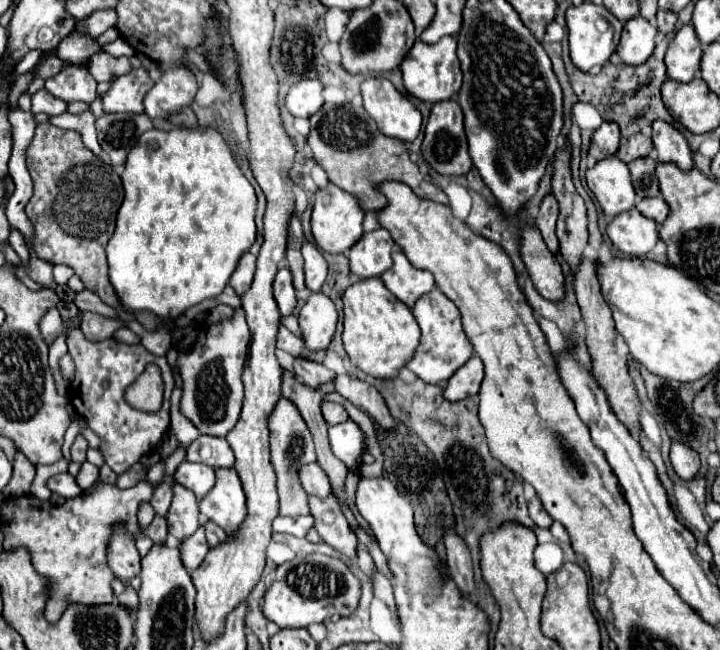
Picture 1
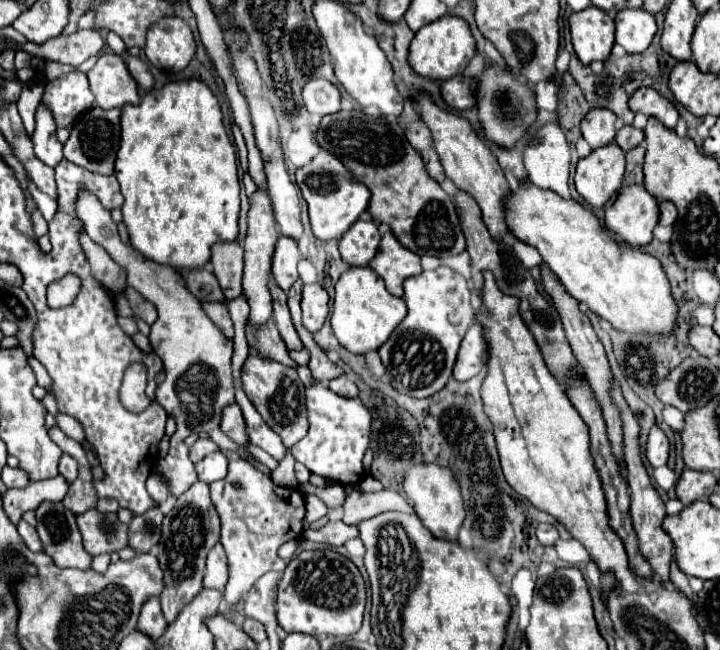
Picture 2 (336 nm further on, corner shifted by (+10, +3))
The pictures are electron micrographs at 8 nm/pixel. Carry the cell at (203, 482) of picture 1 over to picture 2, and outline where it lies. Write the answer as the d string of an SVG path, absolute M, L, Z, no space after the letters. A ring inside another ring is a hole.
M214 451L214 453L206 455L200 463L196 463L198 479L204 483L212 483L212 481L222 479L226 475L226 469L228 469L228 459L222 451Z

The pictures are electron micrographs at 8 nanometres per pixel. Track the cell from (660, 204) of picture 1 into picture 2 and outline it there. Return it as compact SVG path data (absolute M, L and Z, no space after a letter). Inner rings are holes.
M660 201L660 225L672 225L676 221L676 207L670 201Z

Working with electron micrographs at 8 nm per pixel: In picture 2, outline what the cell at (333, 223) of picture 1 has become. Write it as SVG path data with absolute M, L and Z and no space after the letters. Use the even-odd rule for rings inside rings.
M324 149L308 165L296 171L296 185L300 187L302 197L308 203L312 231L322 241L340 239L348 231L348 227L354 221L358 221L358 217L368 209L368 201L370 201L368 187L356 181L352 173L344 167L344 163L336 155Z

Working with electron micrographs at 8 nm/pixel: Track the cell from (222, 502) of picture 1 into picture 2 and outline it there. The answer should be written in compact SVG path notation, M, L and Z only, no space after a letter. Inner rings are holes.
M246 459L230 461L228 475L210 485L212 501L222 521L222 547L228 557L230 579L224 599L236 605L246 591L268 571L284 571L286 563L276 555L278 547L286 541L298 539L302 533L302 519L306 515L304 495L294 487L272 485L272 479L258 471Z

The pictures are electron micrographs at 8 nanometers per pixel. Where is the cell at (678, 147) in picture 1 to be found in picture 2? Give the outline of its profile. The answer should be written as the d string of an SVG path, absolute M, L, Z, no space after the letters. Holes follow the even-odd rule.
M640 87L632 97L630 97L630 109L632 111L642 111L648 117L656 117L662 125L668 129L676 127L678 121L678 111L670 99L654 91L652 87Z

